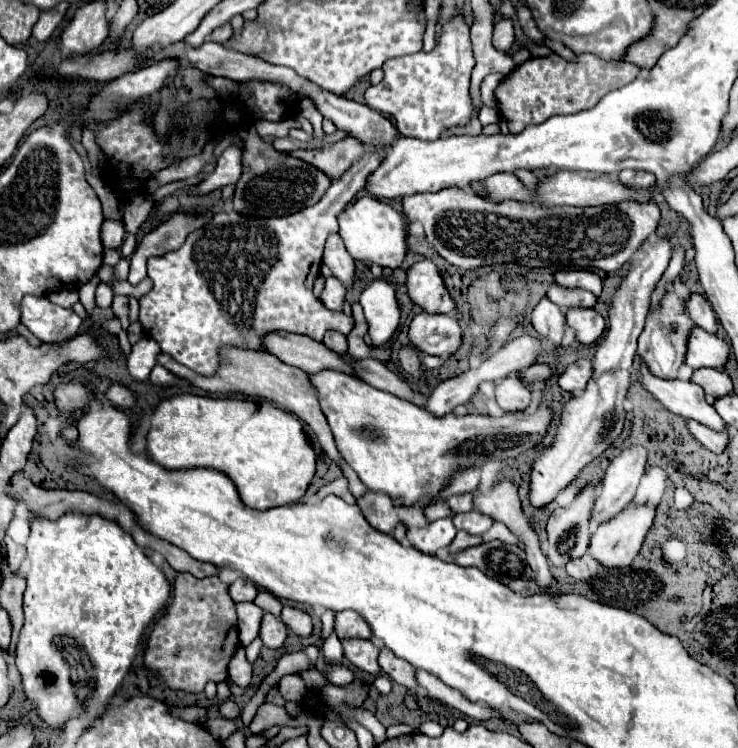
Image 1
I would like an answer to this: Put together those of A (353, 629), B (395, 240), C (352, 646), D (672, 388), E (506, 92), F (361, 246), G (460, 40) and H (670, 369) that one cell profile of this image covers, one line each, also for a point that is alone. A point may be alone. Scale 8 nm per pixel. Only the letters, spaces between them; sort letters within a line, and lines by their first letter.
A
B F
C
D
E
G
H

